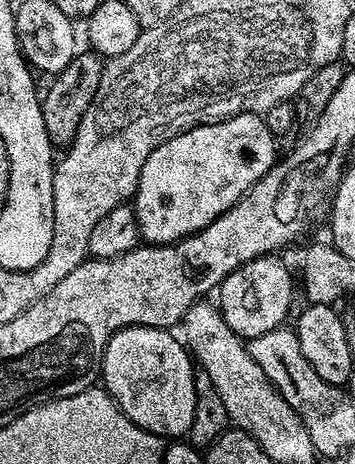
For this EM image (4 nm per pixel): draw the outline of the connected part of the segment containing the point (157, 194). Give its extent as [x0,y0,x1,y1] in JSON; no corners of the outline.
[131,112,279,244]

